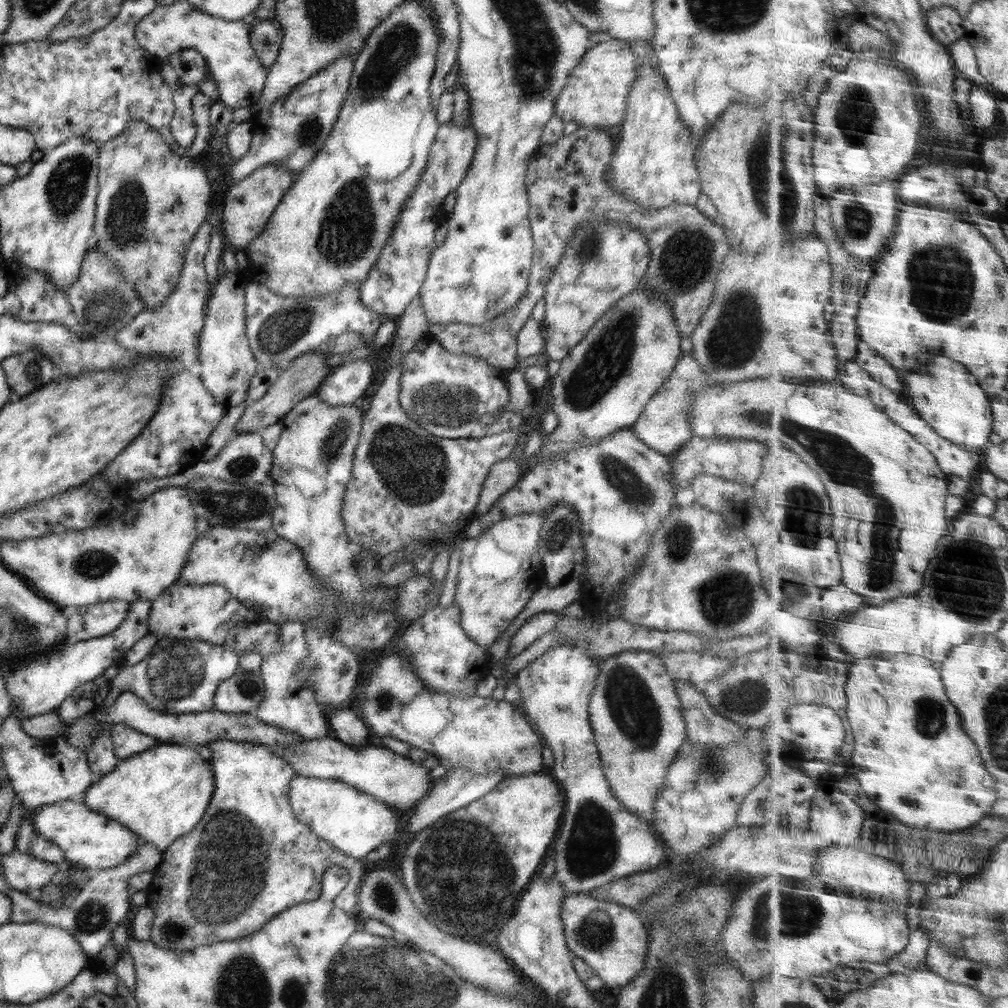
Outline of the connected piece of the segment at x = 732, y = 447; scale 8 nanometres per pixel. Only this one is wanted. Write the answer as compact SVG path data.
M694 435L677 452L677 458L670 462L676 492L690 488L695 476L705 474L728 479L730 482L753 487L761 475L761 461L768 455L768 449L784 448L785 443L762 443L756 440L743 440L733 437L712 437L704 439Z

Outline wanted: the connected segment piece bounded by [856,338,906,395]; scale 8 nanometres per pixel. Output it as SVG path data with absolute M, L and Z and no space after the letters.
M862 342L859 344L860 350L856 361L859 365L867 370L878 382L890 386L892 390L895 390L898 394L904 395L904 380L903 376L900 376L896 370L886 358L882 358L876 350L870 348L870 344Z

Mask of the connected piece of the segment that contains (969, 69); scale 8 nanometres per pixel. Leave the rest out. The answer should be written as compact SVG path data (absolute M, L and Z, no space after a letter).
M962 37L958 42L955 42L951 46L950 53L955 61L955 66L977 86L985 87L992 94L996 94L999 91L981 74L981 66L975 48L966 37Z

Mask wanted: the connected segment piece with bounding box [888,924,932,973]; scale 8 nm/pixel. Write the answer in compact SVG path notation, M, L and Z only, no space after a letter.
M922 924L916 932L912 933L911 943L893 958L888 964L894 973L910 973L920 969L927 962L932 939L922 929Z

